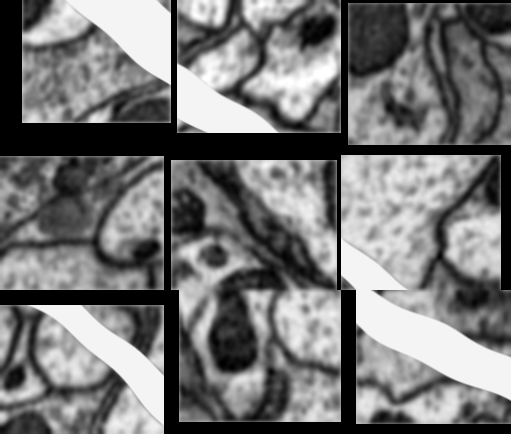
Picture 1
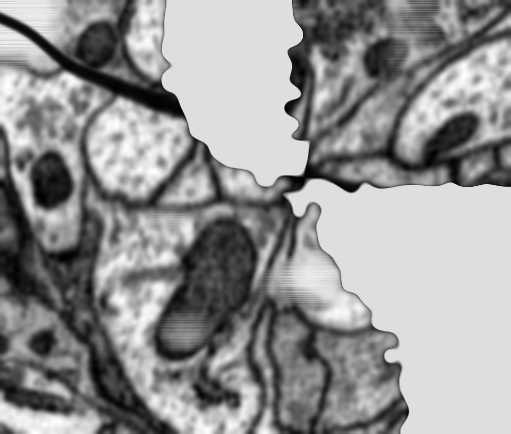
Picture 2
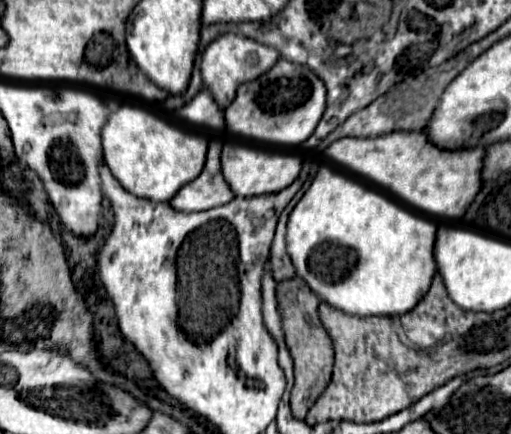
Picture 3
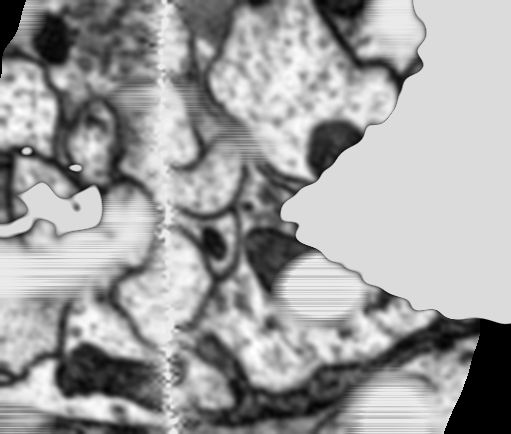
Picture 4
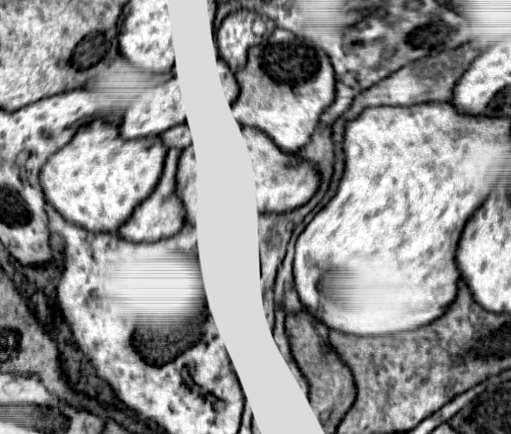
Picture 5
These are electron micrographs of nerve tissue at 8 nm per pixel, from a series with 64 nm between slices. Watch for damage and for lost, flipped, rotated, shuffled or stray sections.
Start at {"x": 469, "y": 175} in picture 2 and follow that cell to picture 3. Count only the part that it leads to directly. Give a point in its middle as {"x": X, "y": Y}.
{"x": 499, "y": 158}

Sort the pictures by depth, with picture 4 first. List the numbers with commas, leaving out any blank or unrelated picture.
4, 1, 3, 5, 2

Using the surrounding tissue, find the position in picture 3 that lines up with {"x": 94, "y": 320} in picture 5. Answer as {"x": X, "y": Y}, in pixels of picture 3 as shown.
{"x": 129, "y": 296}

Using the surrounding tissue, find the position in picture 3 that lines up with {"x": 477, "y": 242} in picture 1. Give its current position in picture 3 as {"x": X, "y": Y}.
{"x": 478, "y": 265}

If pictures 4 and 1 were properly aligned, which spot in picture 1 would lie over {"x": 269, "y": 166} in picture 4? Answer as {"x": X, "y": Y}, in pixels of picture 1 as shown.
{"x": 112, "y": 410}

